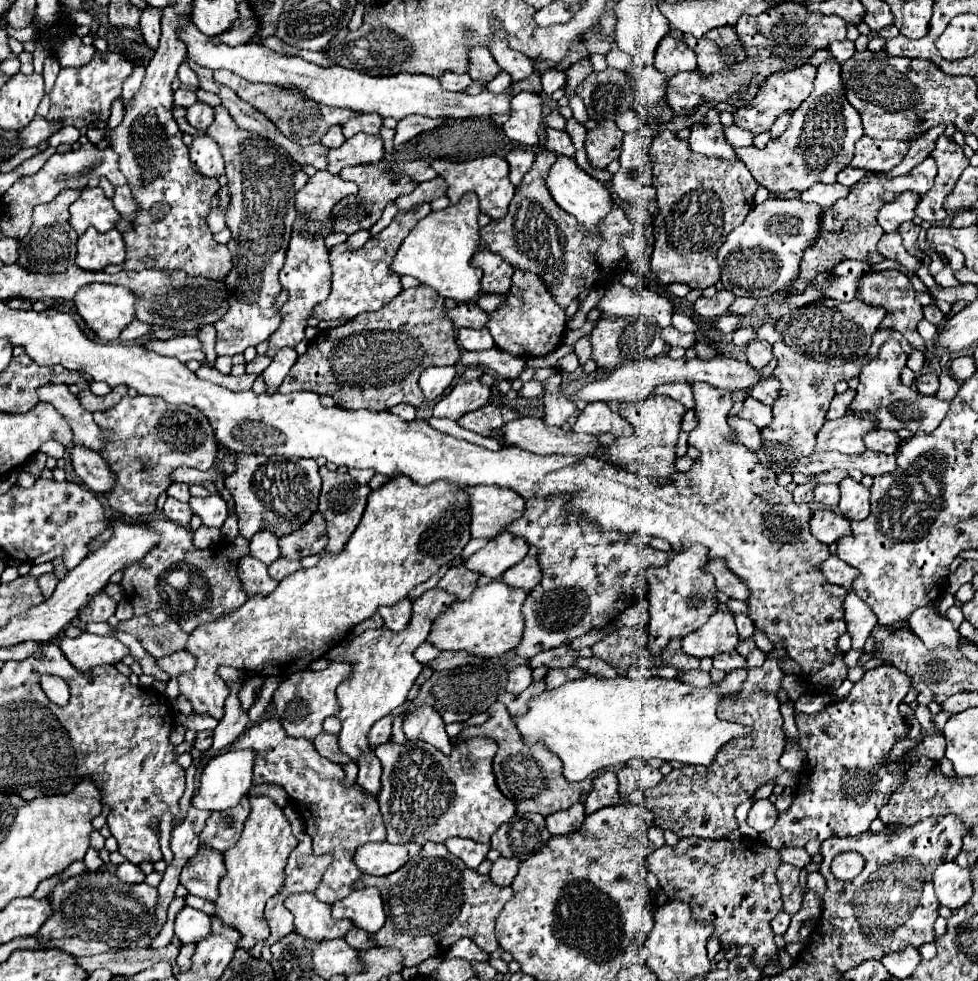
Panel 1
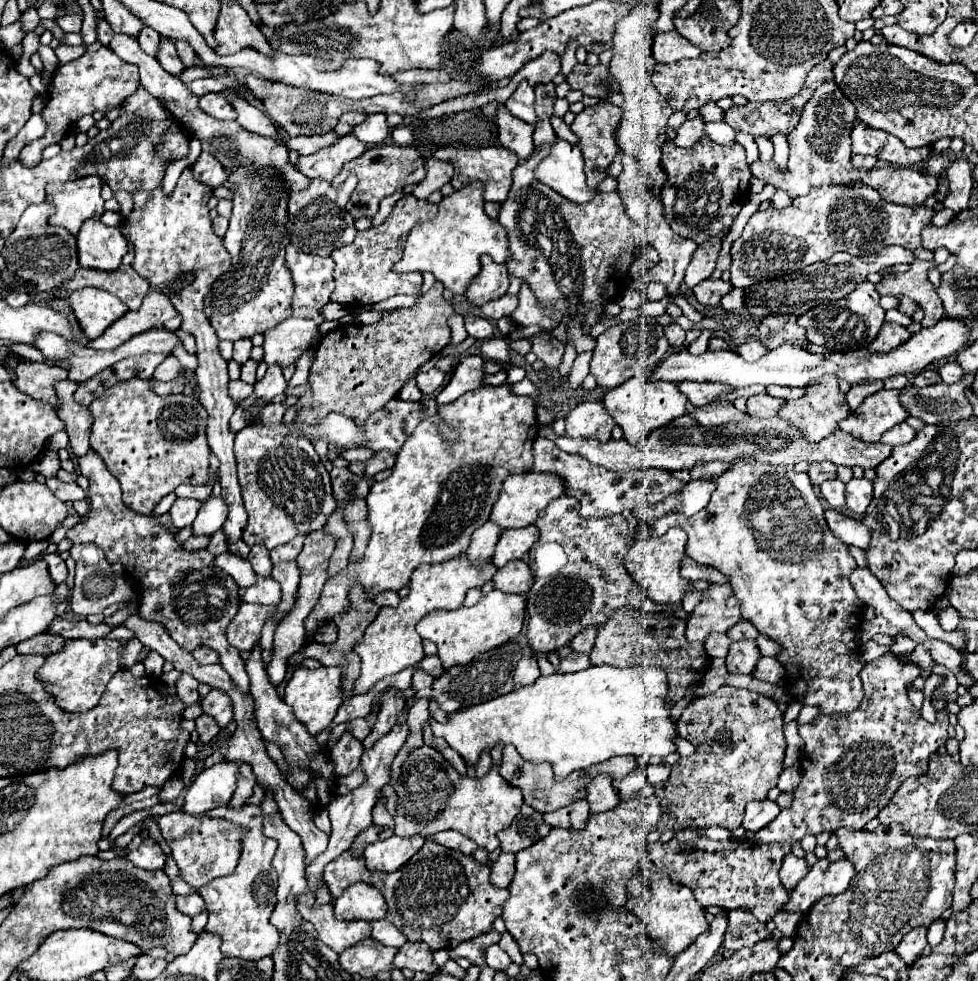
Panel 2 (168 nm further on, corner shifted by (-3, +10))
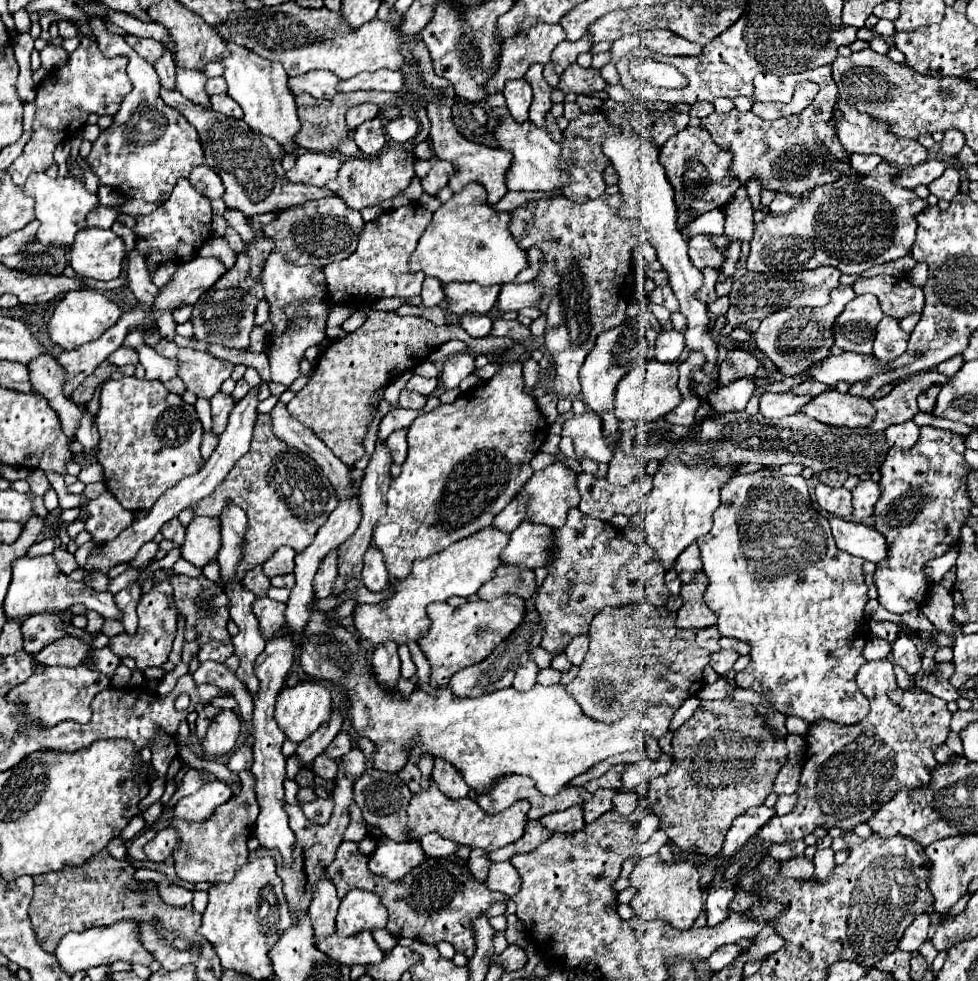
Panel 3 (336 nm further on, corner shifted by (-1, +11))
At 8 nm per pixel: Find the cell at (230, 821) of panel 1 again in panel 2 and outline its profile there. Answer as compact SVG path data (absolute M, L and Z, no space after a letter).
M241 762L241 764L239 764L237 790L235 790L233 802L229 802L229 806L233 806L233 808L241 808L241 806L245 806L245 800L251 796L255 784L257 784L257 780L255 780L255 774L253 774L251 766L249 766L247 762Z

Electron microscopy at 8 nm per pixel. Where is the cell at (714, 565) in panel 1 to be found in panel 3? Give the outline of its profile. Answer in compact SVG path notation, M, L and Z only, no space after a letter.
M687 547L675 561L673 567L681 579L681 583L691 583L691 577L697 577L697 573L701 571L701 559L699 555L691 553L691 547Z

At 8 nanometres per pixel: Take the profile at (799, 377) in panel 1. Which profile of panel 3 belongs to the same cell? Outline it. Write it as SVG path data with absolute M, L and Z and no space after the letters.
M837 389L823 391L801 411L819 423L845 427L865 427L875 417L875 409L871 407L869 399L841 395Z

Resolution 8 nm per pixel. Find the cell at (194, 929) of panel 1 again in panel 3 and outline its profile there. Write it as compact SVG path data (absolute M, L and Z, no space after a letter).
M159 883L159 895L167 905L173 905L173 907L191 905L193 901L193 891L179 885L169 885L169 883Z

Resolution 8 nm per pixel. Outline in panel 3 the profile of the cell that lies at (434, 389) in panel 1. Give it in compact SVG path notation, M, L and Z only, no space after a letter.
M413 375L407 381L407 389L413 389L421 395L431 395L435 387L437 387L437 379L427 379L427 377L421 377L421 375Z

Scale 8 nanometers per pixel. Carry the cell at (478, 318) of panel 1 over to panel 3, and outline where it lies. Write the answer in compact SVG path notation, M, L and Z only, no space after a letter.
M507 283L501 287L499 299L497 299L497 307L499 311L519 311L523 307L529 305L537 305L537 301L541 299L541 287L537 283L523 283L523 285L513 285Z

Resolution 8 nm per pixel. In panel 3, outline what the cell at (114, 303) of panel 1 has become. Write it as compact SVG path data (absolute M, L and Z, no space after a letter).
M93 289L71 291L57 305L57 309L49 321L49 335L63 349L75 349L83 343L99 339L103 335L103 331L107 331L109 327L113 327L117 323L119 315L121 315L121 307L117 303L113 303L111 299L107 299L105 295L101 295L99 291L93 291Z

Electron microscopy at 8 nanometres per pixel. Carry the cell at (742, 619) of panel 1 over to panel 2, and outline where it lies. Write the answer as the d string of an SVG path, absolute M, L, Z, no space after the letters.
M739 622L739 624L735 624L735 626L727 632L727 636L729 636L733 642L743 640L743 638L755 640L755 638L759 636L759 632L757 632L757 628L755 628L753 624L749 624L749 622Z

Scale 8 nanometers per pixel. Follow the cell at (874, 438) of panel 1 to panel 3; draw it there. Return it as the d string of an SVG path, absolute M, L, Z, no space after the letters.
M905 421L899 425L891 425L885 431L887 443L897 449L911 449L911 445L917 443L919 439L919 427L913 421Z

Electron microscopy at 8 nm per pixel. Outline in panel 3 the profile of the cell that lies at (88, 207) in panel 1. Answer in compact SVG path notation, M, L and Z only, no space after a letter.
M31 173L31 177L23 185L27 195L35 199L35 219L41 223L37 231L37 239L41 243L55 245L71 245L73 237L83 225L87 225L87 215L99 205L97 193L89 193L85 183L75 177L47 177L45 173Z

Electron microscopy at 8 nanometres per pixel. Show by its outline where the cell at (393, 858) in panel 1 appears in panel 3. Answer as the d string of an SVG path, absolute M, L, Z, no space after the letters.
M383 841L377 845L375 853L369 857L369 869L375 875L387 877L391 881L401 879L413 867L425 859L419 841Z

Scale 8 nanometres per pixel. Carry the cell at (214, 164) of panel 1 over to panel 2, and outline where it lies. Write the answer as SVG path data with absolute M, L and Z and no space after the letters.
M201 152L199 160L191 166L191 170L193 170L193 178L197 182L209 186L211 190L215 190L219 186L227 186L229 188L225 168L209 152Z

